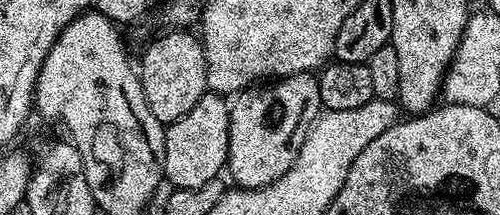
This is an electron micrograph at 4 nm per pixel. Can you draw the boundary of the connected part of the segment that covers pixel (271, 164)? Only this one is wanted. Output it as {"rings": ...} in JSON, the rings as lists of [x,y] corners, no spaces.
{"rings":[[[302,72],[276,79],[270,86],[244,88],[230,106],[226,171],[231,171],[238,187],[263,188],[290,170],[307,131],[319,119],[323,108],[319,77]]]}

